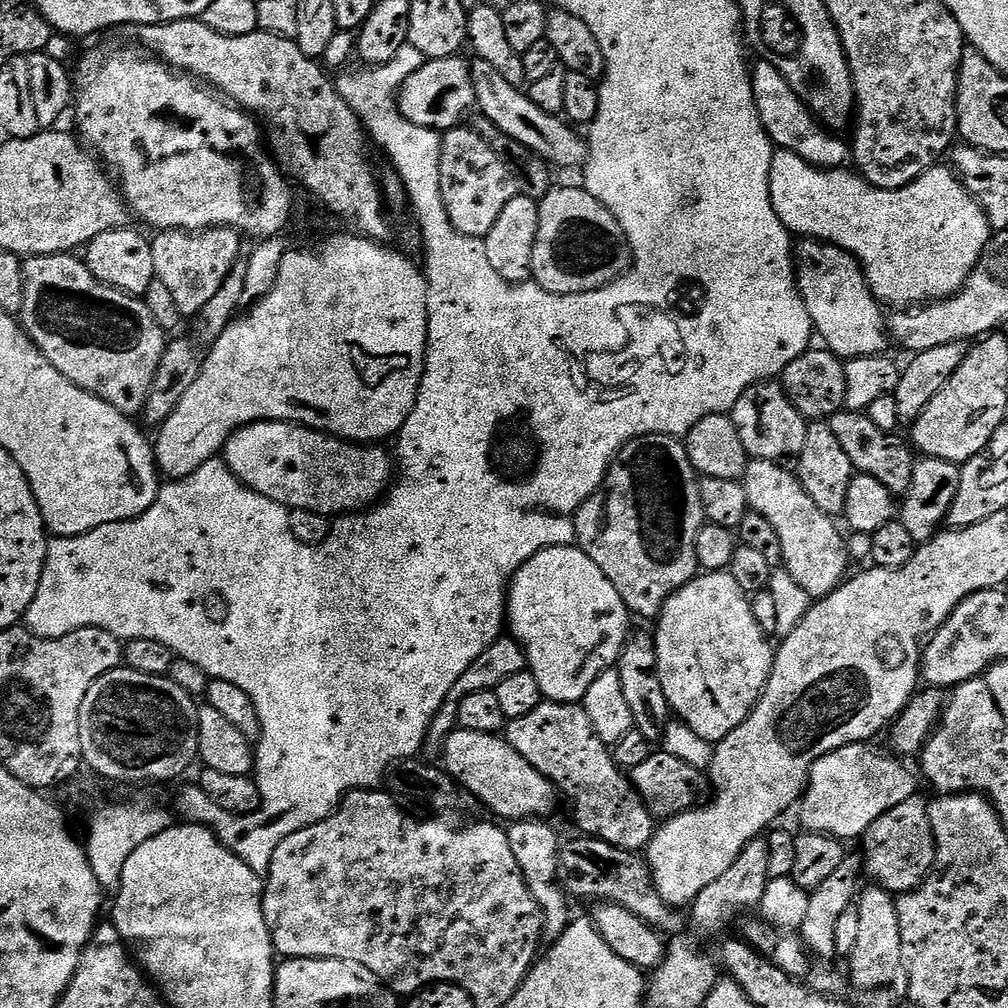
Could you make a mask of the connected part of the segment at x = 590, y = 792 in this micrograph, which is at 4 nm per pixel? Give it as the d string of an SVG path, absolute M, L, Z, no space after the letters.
M545 702L538 706L538 710L526 714L526 718L509 720L506 724L506 739L508 745L534 770L547 776L566 799L572 803L572 820L581 828L585 837L602 842L610 842L610 846L618 846L627 852L643 853L652 841L658 827L658 821L651 812L644 799L636 793L631 779L616 765L609 745L598 738L586 710L580 704L554 704Z

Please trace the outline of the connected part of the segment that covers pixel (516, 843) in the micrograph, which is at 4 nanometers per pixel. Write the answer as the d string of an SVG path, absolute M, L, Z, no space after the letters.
M544 818L517 820L507 829L507 834L510 838L510 850L514 850L518 858L518 866L522 870L526 886L544 912L544 935L549 941L553 941L564 933L570 923L570 900L559 882L562 839L560 840L559 834L548 823Z

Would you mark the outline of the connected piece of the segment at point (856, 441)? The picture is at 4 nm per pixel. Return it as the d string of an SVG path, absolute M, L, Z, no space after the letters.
M839 412L832 416L830 423L834 430L834 438L838 438L842 450L846 450L853 469L859 475L878 478L878 482L882 482L882 486L886 486L886 490L890 490L892 496L907 496L914 482L917 457L905 441L904 445L899 440L899 435L884 432L878 426L874 426L874 422L870 422L868 415L862 412Z

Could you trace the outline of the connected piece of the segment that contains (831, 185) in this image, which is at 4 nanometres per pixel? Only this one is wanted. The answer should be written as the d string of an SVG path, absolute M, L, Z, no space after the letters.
M776 150L773 151L770 162L770 202L774 206L774 214L780 216L781 222L786 225L789 232L800 238L819 240L822 244L832 244L835 248L849 252L860 263L866 282L872 293L876 295L876 299L884 306L893 304L891 307L896 310L907 310L913 306L923 306L929 302L946 300L949 296L955 296L964 287L976 265L980 263L981 258L988 251L988 246L992 243L994 235L993 226L988 220L987 214L984 213L983 206L964 189L964 183L960 181L960 177L948 166L927 168L917 180L901 188L876 188L855 171L810 166L810 162L798 158L798 154Z

